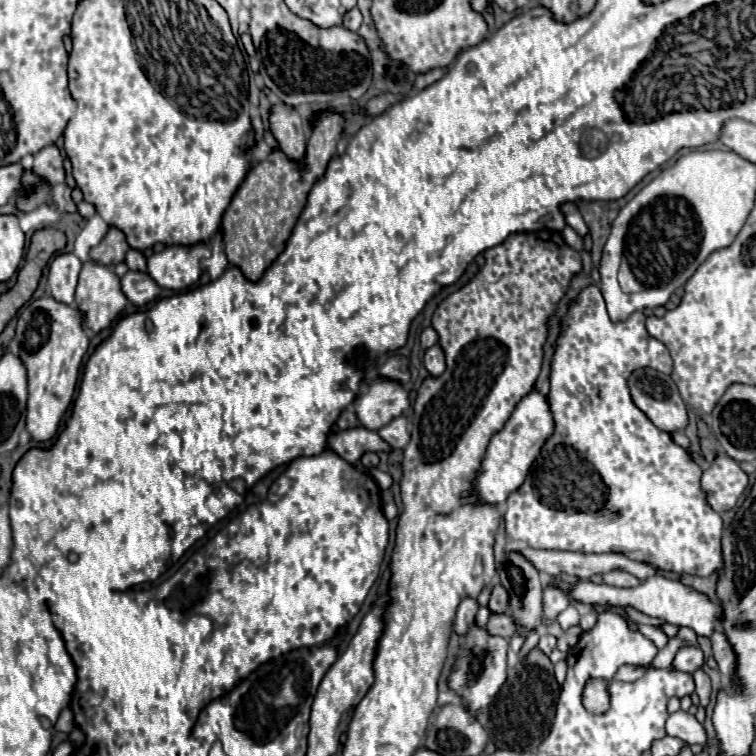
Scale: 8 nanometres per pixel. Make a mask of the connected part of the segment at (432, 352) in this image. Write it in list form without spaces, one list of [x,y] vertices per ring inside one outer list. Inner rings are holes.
[[[433,346],[425,352],[425,358],[423,358],[423,364],[429,372],[431,378],[439,378],[443,372],[445,372],[445,356],[443,356],[443,350],[439,346]]]

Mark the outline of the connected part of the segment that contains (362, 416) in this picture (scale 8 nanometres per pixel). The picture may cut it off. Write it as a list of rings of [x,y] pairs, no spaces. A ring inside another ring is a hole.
[[[377,378],[369,384],[365,394],[355,398],[355,412],[359,422],[369,430],[387,426],[395,416],[401,416],[409,408],[407,392],[399,382]]]

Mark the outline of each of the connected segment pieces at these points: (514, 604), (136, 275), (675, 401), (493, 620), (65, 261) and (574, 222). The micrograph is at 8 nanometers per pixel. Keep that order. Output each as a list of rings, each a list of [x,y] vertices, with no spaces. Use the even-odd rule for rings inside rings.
[[[503,552],[499,578],[509,592],[509,614],[523,630],[537,628],[543,622],[541,574],[521,552]]]
[[[131,270],[121,278],[121,288],[123,288],[123,294],[127,296],[127,300],[133,306],[137,306],[137,308],[149,304],[161,290],[151,280],[149,274],[145,274],[145,272],[131,272]]]
[[[639,368],[629,376],[631,398],[639,410],[661,430],[677,432],[689,424],[687,406],[671,376],[653,368]]]
[[[491,614],[489,622],[487,622],[487,630],[491,634],[511,638],[513,634],[517,634],[519,628],[515,628],[515,620],[511,620],[511,616],[507,616],[507,614]]]
[[[61,254],[51,262],[48,285],[49,294],[53,300],[69,306],[73,304],[79,270],[81,270],[81,262],[75,254]]]
[[[563,204],[561,210],[563,210],[563,214],[565,214],[567,224],[569,224],[579,236],[587,236],[587,234],[589,234],[587,224],[585,224],[585,220],[581,218],[581,214],[579,214],[579,210],[577,210],[575,204]]]

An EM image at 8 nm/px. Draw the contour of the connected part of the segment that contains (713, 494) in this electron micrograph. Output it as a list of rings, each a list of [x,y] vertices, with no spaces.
[[[719,454],[709,470],[703,472],[701,486],[707,494],[707,502],[715,512],[731,510],[743,490],[747,488],[747,474],[739,468],[735,460]]]

